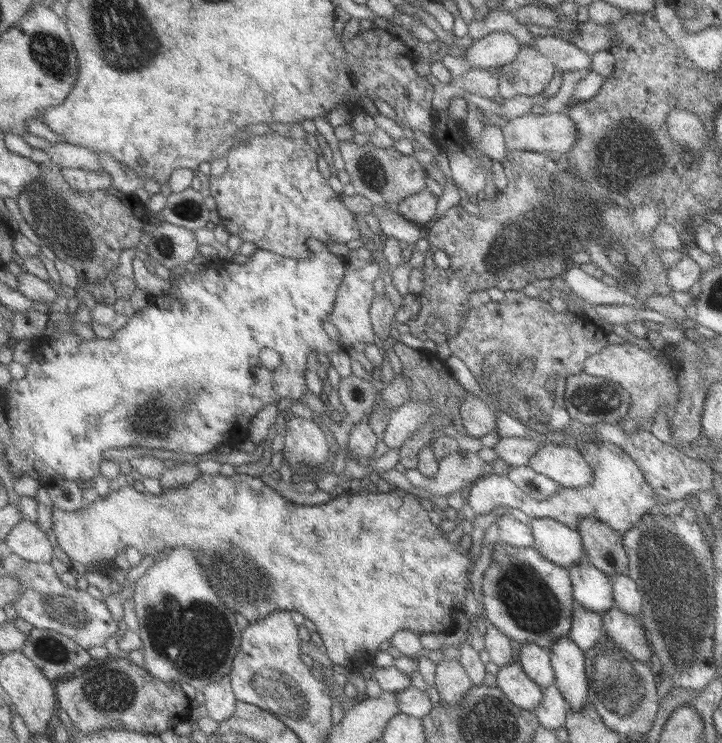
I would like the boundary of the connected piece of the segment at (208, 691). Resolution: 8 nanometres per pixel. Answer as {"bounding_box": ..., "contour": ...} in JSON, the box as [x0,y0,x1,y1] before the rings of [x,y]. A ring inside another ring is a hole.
{"bounding_box":[200,675,239,723],"contour":[[[230,675],[204,686],[200,692],[200,701],[205,706],[208,716],[218,723],[231,718],[239,700],[232,689]]]}

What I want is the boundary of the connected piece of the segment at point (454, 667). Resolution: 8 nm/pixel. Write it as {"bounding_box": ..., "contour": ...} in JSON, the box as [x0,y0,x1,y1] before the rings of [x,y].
{"bounding_box":[433,658,472,706],"contour":[[[445,658],[435,664],[433,685],[438,694],[438,702],[442,706],[452,706],[461,702],[463,694],[472,686],[459,662]]]}

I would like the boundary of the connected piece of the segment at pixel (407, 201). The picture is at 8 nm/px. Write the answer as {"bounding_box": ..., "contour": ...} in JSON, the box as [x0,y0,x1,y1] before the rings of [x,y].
{"bounding_box":[394,190,437,227],"contour":[[[419,190],[415,194],[409,194],[401,199],[394,210],[399,213],[407,222],[426,227],[435,219],[435,204],[437,196],[429,190]]]}

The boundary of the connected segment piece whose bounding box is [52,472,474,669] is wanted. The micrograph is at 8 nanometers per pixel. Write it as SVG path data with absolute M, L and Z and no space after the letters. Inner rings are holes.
M237 472L228 477L221 474L212 476L203 473L187 487L164 490L161 495L137 492L133 486L127 484L111 491L104 498L100 497L90 506L75 512L66 512L53 506L52 518L58 547L67 554L67 557L88 569L107 567L107 562L112 562L117 554L130 548L139 550L143 555L155 557L165 548L174 550L187 546L199 556L200 560L203 560L205 572L207 572L208 578L211 578L210 582L215 584L215 590L219 590L219 596L231 610L241 612L249 623L266 619L271 613L277 611L300 612L316 625L316 631L321 636L328 658L334 664L349 669L355 669L355 664L359 660L371 660L371 656L387 645L393 634L399 630L407 630L417 635L452 631L450 617L454 611L464 607L465 589L470 589L469 572L471 573L474 566L473 555L470 552L465 552L458 543L447 542L442 530L429 524L427 512L421 510L421 506L415 502L415 498L394 487L383 493L370 489L354 496L335 497L327 504L305 506L287 500L279 491L271 488L263 480L249 476L249 474Z

